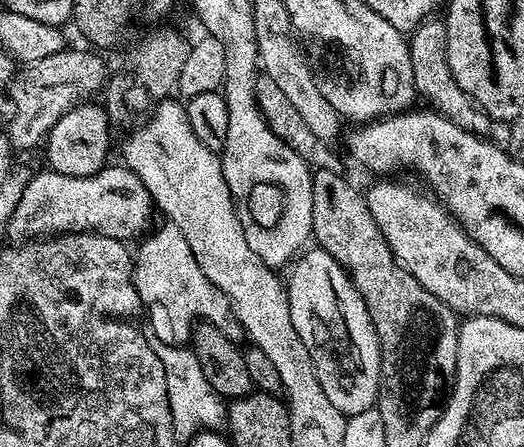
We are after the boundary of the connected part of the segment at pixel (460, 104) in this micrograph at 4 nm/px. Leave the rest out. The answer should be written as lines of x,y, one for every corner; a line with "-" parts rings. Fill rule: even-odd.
435,18
425,19
408,36
417,94
422,100
425,98
429,102
426,104
438,115
447,117
455,125
482,137
492,136
495,120
471,96
463,93
463,89
459,89
459,81
455,81
455,77
451,73
451,65
447,65
447,41
445,40
444,22
440,18

